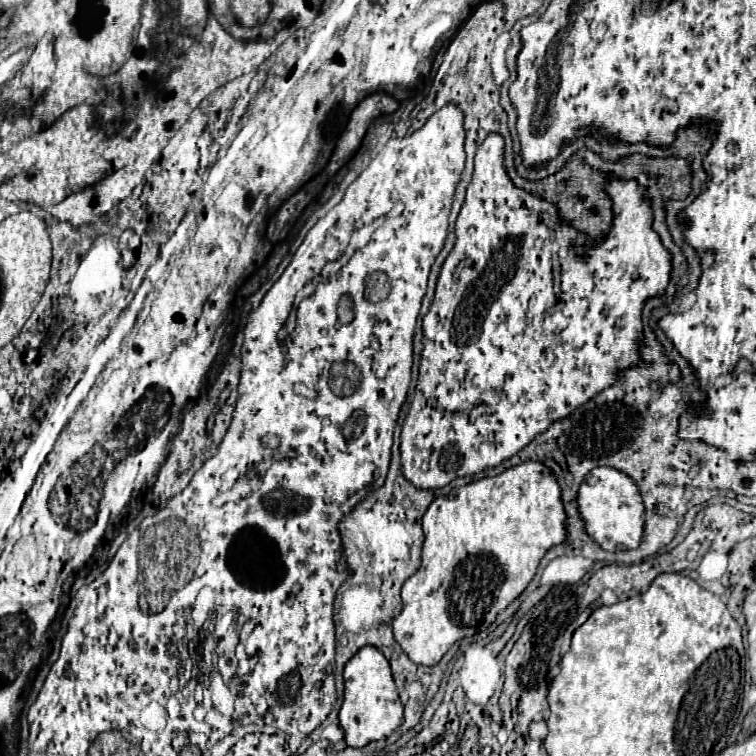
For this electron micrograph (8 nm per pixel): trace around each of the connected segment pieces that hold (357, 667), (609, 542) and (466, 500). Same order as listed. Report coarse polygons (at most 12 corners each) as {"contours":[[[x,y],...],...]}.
{"contours":[[[361,648],[345,664],[339,726],[361,748],[403,722],[385,656]],[[593,468],[579,492],[585,532],[607,552],[637,548],[635,482]],[[533,460],[423,516],[391,622],[435,666],[487,630],[565,540]]]}

